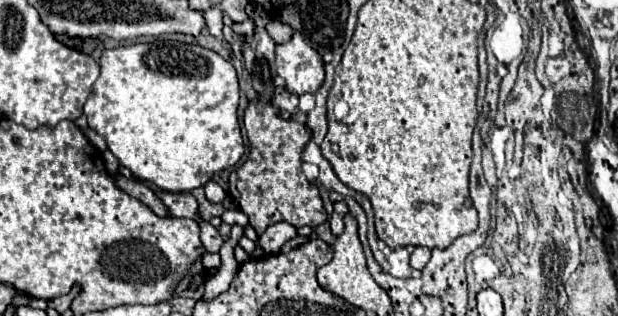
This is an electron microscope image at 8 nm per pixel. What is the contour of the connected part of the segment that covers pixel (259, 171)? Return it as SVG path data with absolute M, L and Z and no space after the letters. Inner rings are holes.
M251 100L245 110L245 130L249 138L247 160L229 174L229 198L241 212L247 214L249 224L257 234L265 232L267 226L277 222L289 222L295 228L311 226L317 228L327 220L319 190L311 184L301 170L301 152L311 140L307 124L297 120L285 120L271 102Z

